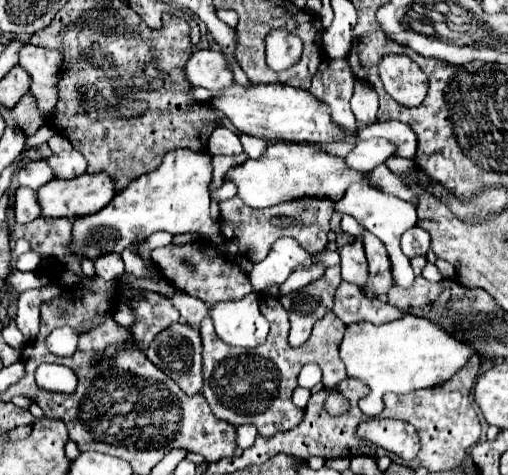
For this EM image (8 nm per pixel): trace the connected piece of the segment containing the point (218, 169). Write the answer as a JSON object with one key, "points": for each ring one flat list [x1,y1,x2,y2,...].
{"points":[[239,153,235,157,213,157,213,181,211,181,211,189,219,187,223,183,223,175,235,167,247,161,247,153]]}

